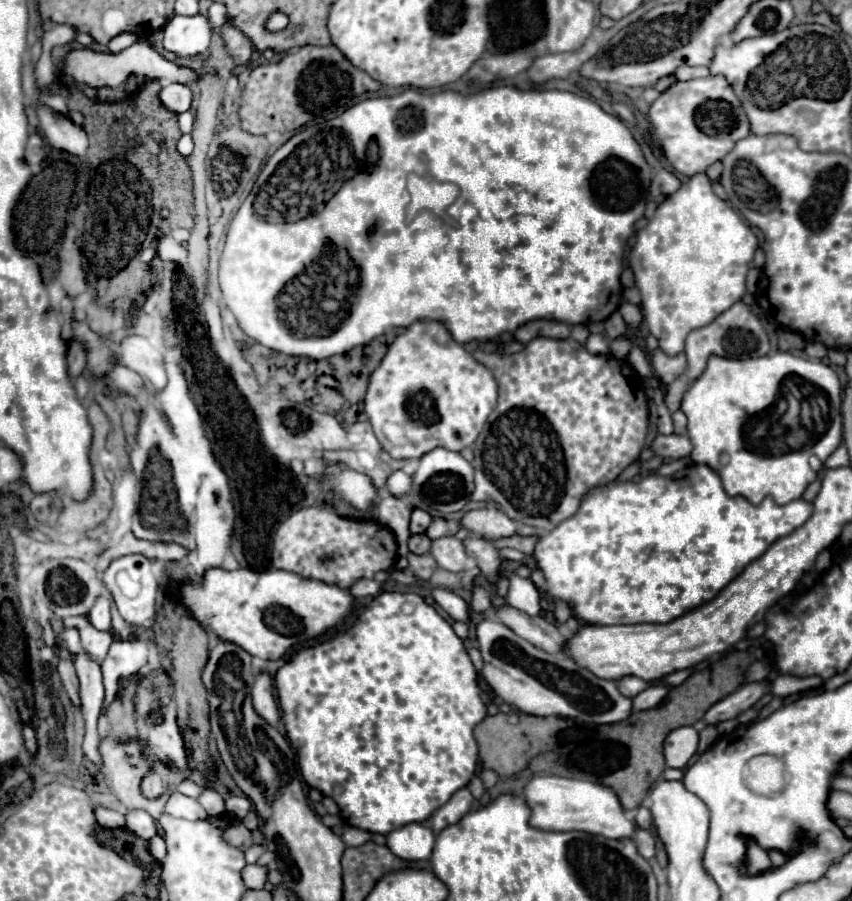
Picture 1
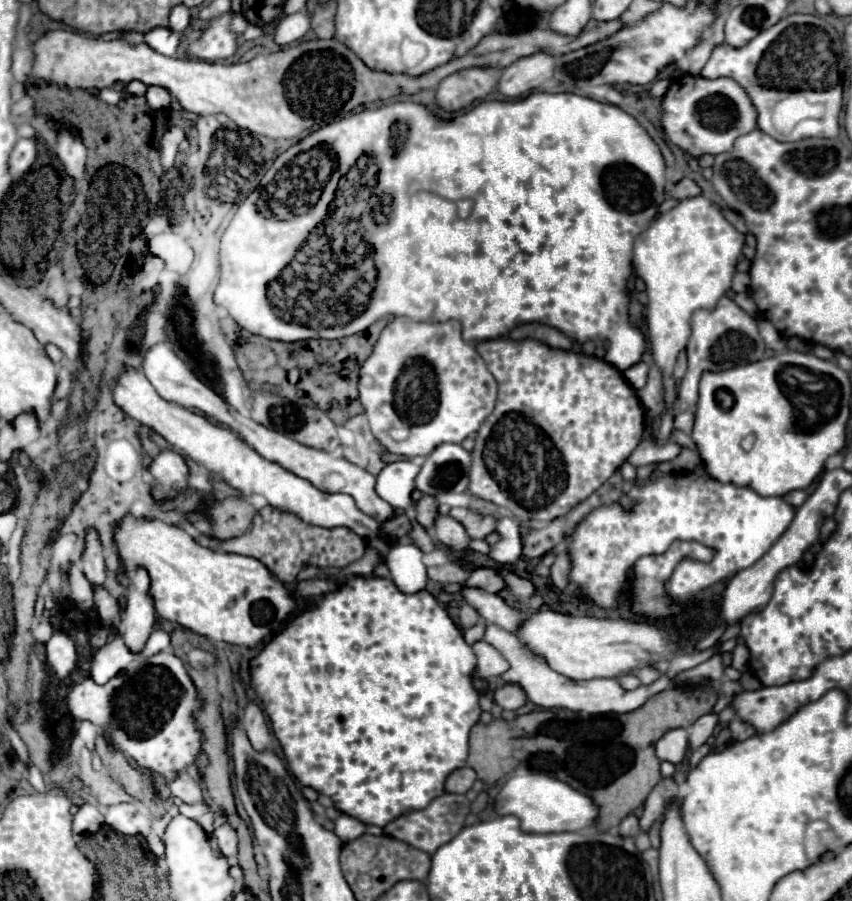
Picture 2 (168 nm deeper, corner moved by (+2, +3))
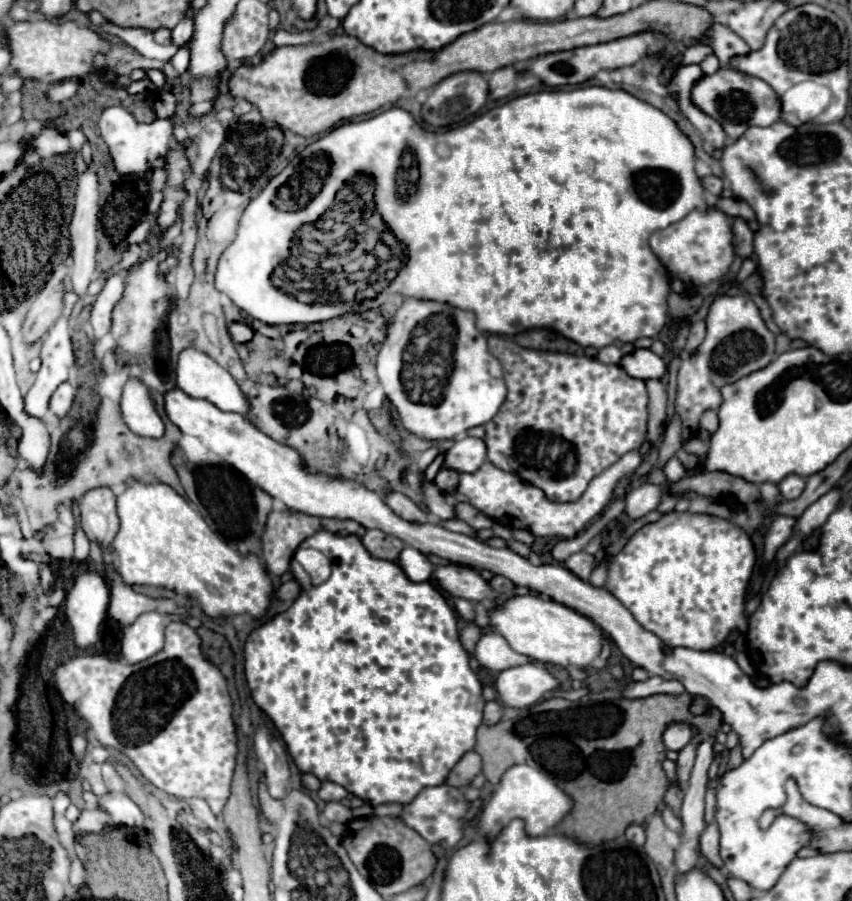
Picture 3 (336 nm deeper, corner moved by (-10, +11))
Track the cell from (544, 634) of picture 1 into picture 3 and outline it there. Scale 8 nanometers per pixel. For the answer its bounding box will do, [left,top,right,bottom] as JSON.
[434,564,492,602]

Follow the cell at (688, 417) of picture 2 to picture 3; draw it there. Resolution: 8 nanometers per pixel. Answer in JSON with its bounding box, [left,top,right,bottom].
[700,410,718,434]

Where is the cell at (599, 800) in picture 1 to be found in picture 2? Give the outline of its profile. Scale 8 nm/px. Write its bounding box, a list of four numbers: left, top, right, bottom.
[494,772,598,834]

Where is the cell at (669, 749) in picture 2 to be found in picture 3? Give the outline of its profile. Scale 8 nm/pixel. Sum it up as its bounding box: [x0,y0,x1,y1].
[664,722,692,752]

